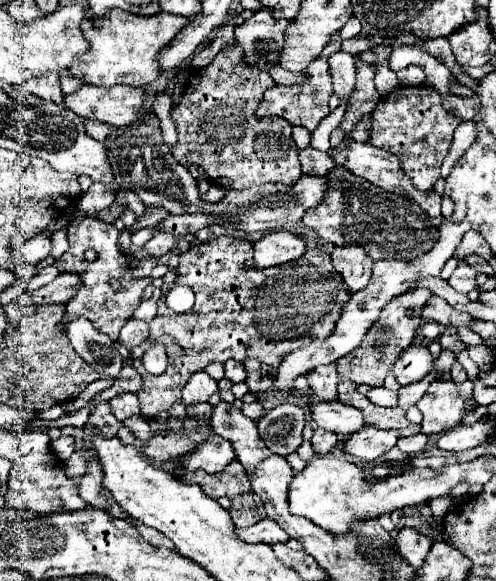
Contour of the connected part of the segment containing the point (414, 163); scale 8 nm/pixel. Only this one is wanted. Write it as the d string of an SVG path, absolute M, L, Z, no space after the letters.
M404 86L388 96L382 96L372 112L370 144L392 154L400 154L400 164L410 180L420 190L430 190L440 178L440 166L450 150L454 130L462 124L462 118L450 114L442 106L442 96L436 88L428 86Z

